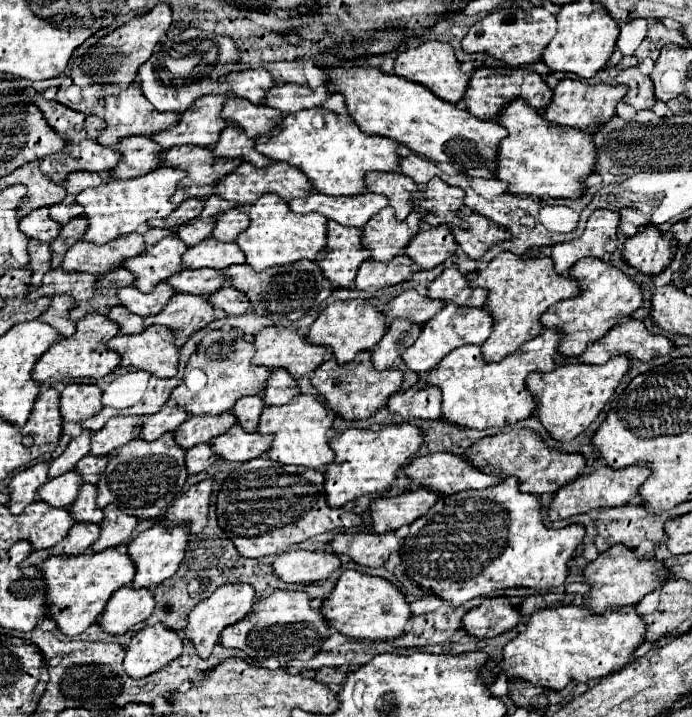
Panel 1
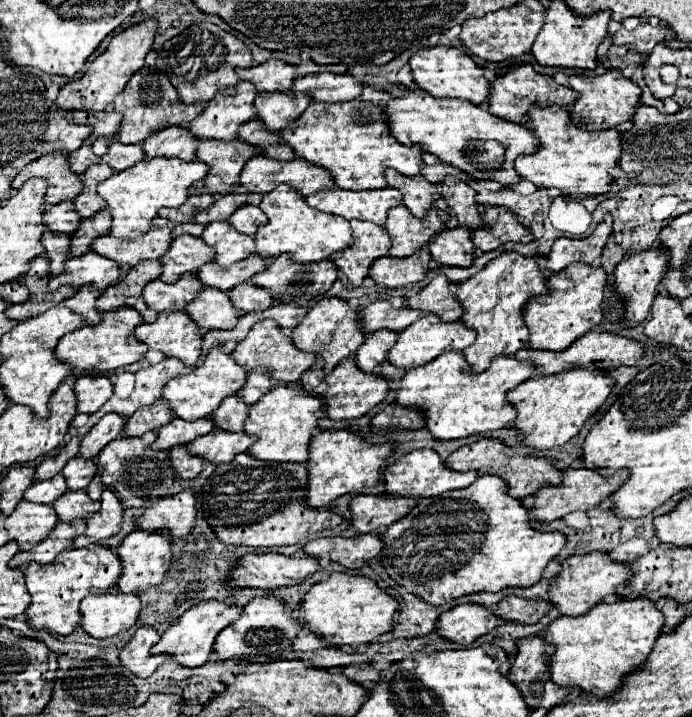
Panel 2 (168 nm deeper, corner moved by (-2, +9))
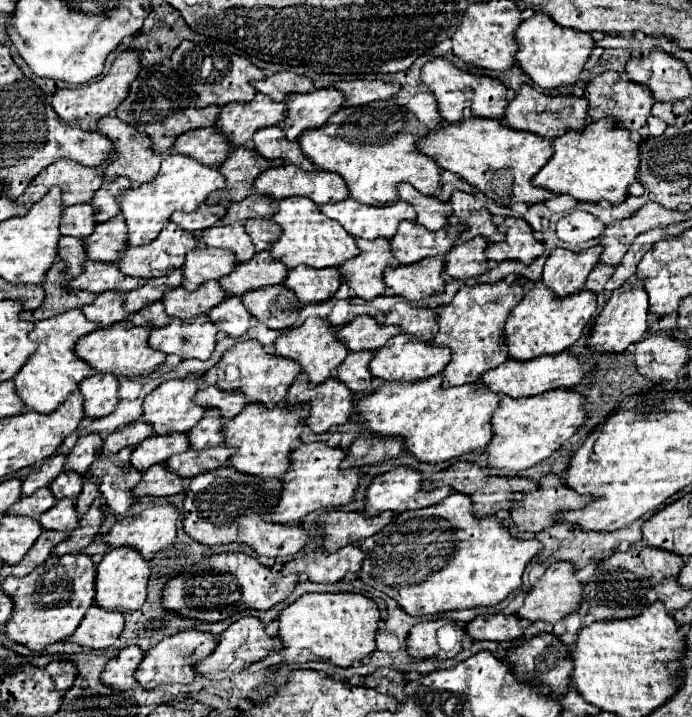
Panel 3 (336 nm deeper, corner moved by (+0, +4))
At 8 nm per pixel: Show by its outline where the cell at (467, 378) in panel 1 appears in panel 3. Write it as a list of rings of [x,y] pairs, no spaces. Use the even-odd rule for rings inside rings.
[[[435,374],[435,378],[423,378],[423,382],[385,382],[369,396],[365,396],[357,406],[365,422],[365,430],[375,436],[397,436],[397,434],[403,436],[407,452],[411,452],[417,460],[431,462],[431,464],[457,458],[471,450],[483,450],[493,434],[491,414],[495,412],[495,406],[499,404],[501,394],[487,390],[487,386],[479,382],[445,390],[441,386],[441,380],[443,376]]]

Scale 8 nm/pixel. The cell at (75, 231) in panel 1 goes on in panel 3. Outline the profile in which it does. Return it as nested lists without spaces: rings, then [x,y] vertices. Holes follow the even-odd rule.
[[[115,216],[107,222],[95,226],[93,234],[83,238],[87,242],[87,258],[99,262],[115,262],[119,254],[127,248],[127,226],[123,216]]]

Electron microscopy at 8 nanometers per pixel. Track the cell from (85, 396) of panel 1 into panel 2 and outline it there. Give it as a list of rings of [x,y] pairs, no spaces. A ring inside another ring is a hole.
[[[81,375],[75,383],[75,395],[79,399],[77,411],[91,415],[113,395],[113,383],[105,375]]]

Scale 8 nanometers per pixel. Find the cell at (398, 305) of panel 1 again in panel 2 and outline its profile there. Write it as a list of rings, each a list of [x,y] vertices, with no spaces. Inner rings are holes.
[[[375,301],[367,305],[363,311],[359,311],[359,321],[363,323],[363,333],[375,333],[379,329],[389,331],[401,331],[409,327],[415,319],[419,319],[421,313],[413,313],[413,309],[399,307],[395,309],[389,301]]]

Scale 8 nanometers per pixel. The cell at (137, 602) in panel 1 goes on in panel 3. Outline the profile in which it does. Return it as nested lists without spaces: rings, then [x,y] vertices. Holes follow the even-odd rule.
[[[93,604],[77,626],[77,630],[67,640],[87,648],[109,648],[123,632],[123,626],[123,612],[103,610],[101,606]]]

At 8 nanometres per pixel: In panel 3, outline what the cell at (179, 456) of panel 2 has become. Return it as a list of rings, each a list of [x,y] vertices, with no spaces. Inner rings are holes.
[[[155,464],[143,472],[143,480],[133,490],[133,494],[137,498],[171,496],[171,494],[179,494],[181,490],[183,490],[183,478],[179,478],[175,472],[167,470],[165,464]]]

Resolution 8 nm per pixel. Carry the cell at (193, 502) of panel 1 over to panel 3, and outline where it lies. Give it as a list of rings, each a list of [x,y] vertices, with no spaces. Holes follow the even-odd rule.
[[[173,504],[153,506],[137,516],[119,520],[105,536],[105,542],[111,546],[131,546],[143,556],[149,556],[175,540],[177,520],[179,512]]]

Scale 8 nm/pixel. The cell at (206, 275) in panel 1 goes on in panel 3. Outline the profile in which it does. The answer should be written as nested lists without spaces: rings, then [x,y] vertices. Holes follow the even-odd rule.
[[[269,252],[255,254],[253,260],[235,266],[227,278],[219,278],[219,284],[233,296],[241,296],[249,290],[263,288],[269,284],[281,284],[287,276],[287,266],[273,260]]]

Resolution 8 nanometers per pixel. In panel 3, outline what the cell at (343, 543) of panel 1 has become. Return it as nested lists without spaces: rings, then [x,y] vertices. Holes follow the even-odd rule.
[[[349,544],[333,554],[323,548],[315,548],[309,554],[295,558],[283,566],[283,574],[301,574],[305,572],[311,582],[339,582],[347,574],[355,574],[361,570],[363,550],[359,546]]]

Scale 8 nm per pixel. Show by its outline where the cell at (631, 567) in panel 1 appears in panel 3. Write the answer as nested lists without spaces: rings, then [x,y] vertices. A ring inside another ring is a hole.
[[[561,560],[561,562],[553,562],[547,572],[541,576],[541,580],[529,590],[527,598],[525,598],[525,604],[523,608],[517,612],[517,616],[521,618],[527,618],[531,622],[535,620],[543,620],[543,622],[549,622],[549,624],[555,624],[559,622],[561,618],[573,614],[579,604],[583,602],[583,582],[577,580],[575,576],[575,566],[567,560]]]

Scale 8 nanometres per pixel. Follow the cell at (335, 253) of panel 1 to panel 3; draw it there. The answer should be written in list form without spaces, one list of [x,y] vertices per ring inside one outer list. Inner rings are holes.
[[[377,238],[377,240],[355,240],[361,254],[347,260],[343,266],[339,266],[343,282],[349,284],[355,296],[371,300],[385,292],[383,284],[383,270],[387,266],[397,266],[397,258],[391,254],[389,240]]]

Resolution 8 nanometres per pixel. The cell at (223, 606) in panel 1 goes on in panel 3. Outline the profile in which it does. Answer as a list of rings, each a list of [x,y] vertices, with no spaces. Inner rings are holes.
[[[197,628],[181,630],[173,636],[163,638],[155,648],[145,652],[145,658],[135,672],[135,678],[143,688],[155,688],[157,684],[163,684],[163,682],[187,684],[197,676],[195,662],[201,662],[201,658],[207,658],[215,650],[215,646],[217,646],[217,636],[211,632],[201,632]]]

